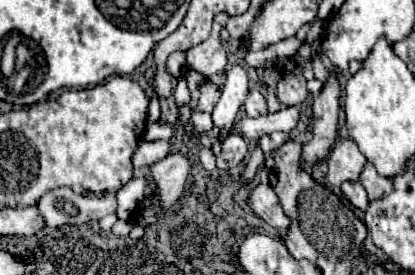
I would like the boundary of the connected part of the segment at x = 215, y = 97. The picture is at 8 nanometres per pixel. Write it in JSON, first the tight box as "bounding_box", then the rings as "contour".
{"bounding_box":[195,80,221,114],"contour":[[[205,80],[205,82],[201,84],[199,100],[197,100],[195,110],[199,110],[199,112],[209,112],[209,114],[211,114],[213,108],[215,108],[215,104],[219,102],[219,98],[221,98],[221,90],[219,90],[219,86],[213,84],[211,80]]]}

